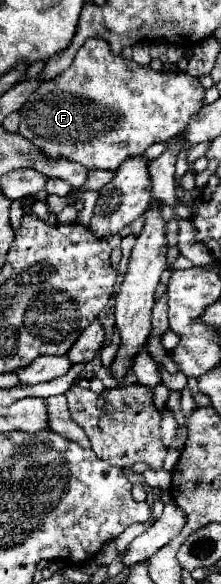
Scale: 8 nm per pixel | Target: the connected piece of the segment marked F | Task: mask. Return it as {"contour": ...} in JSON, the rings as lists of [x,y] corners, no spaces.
{"contour":[[[91,38],[79,48],[73,64],[65,72],[49,82],[43,82],[29,96],[19,110],[19,134],[39,146],[47,158],[75,160],[89,170],[115,170],[125,158],[139,156],[151,144],[169,142],[179,136],[189,118],[205,106],[203,100],[205,88],[195,76],[181,70],[155,72],[149,66],[139,66],[135,60],[125,60],[119,54],[113,54],[105,40]]]}

